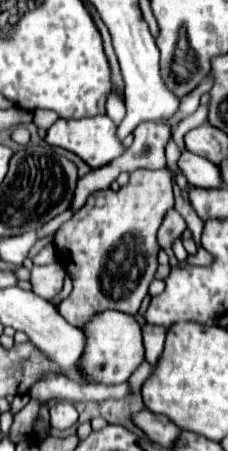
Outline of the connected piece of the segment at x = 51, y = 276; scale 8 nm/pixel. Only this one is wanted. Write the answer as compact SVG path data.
M57 262L47 266L33 266L31 270L33 292L37 292L37 296L45 300L51 300L61 292L63 280L65 280L65 268L61 268L61 264Z

